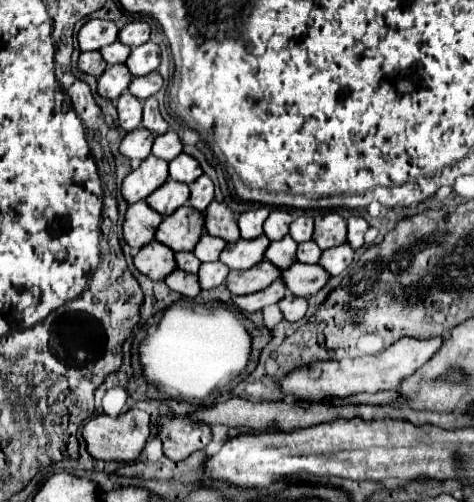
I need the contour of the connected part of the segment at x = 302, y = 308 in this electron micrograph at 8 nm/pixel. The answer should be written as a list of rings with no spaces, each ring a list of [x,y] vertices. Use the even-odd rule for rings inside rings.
[[[288,293],[278,305],[280,305],[282,313],[284,313],[284,319],[300,321],[308,311],[308,297],[296,297],[296,295]]]

